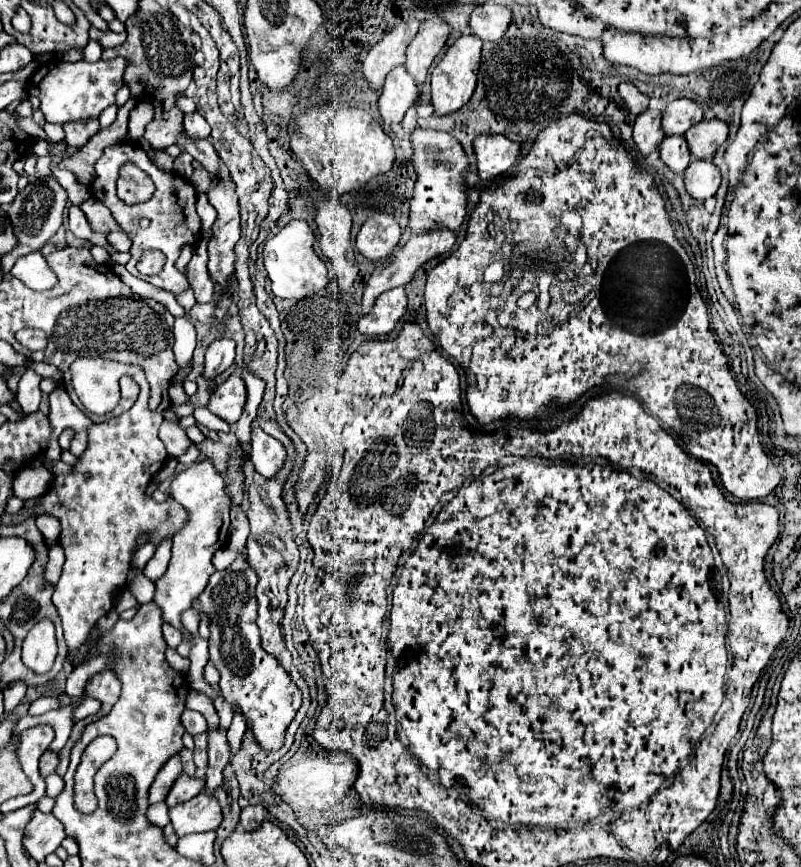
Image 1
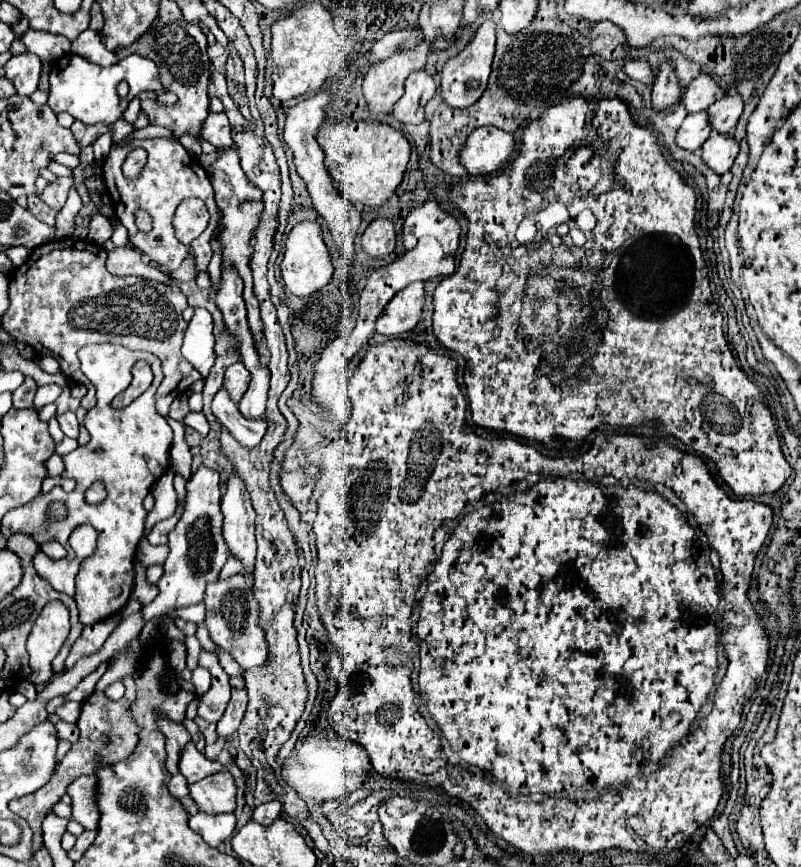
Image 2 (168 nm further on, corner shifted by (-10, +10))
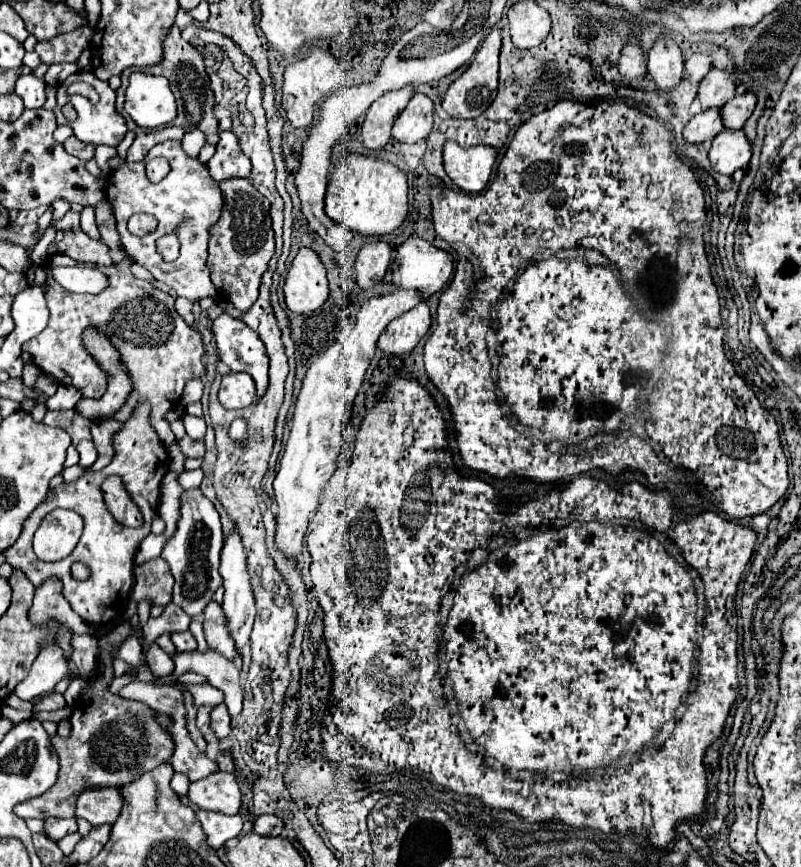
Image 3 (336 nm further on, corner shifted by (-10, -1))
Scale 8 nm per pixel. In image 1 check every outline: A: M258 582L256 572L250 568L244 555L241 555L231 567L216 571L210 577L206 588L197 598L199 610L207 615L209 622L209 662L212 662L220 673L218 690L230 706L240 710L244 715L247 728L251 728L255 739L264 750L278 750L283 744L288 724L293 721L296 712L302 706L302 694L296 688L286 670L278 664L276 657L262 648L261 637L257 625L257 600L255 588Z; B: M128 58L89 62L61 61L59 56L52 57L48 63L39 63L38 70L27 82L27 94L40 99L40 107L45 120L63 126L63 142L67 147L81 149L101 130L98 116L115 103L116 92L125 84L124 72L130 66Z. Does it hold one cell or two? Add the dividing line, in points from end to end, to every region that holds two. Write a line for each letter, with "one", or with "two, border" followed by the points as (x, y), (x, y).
A: one
B: two, border (97, 118), (71, 121), (63, 126)

